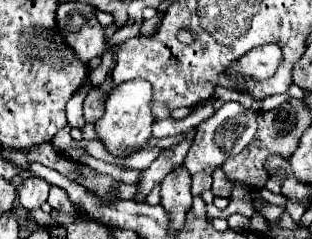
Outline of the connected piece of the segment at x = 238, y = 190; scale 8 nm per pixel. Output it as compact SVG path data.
M235 185L231 194L231 203L225 210L219 210L213 203L206 204L208 218L228 219L234 213L241 213L245 217L253 217L255 209L252 205L252 193L241 185Z

